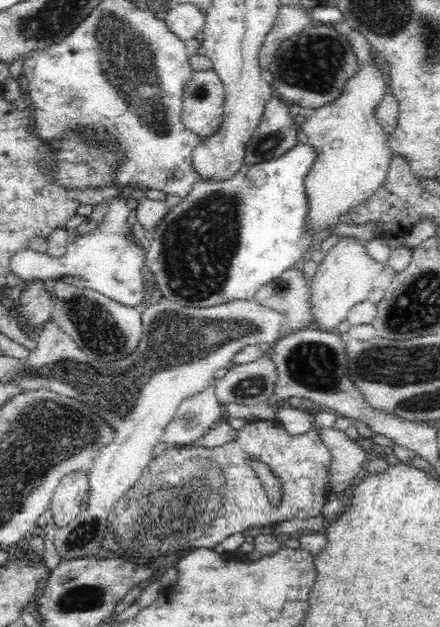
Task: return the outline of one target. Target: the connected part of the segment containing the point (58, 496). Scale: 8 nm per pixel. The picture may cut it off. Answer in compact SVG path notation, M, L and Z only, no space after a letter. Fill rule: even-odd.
M74 470L59 481L51 498L49 513L56 529L71 523L82 510L82 502L89 492L87 473Z

